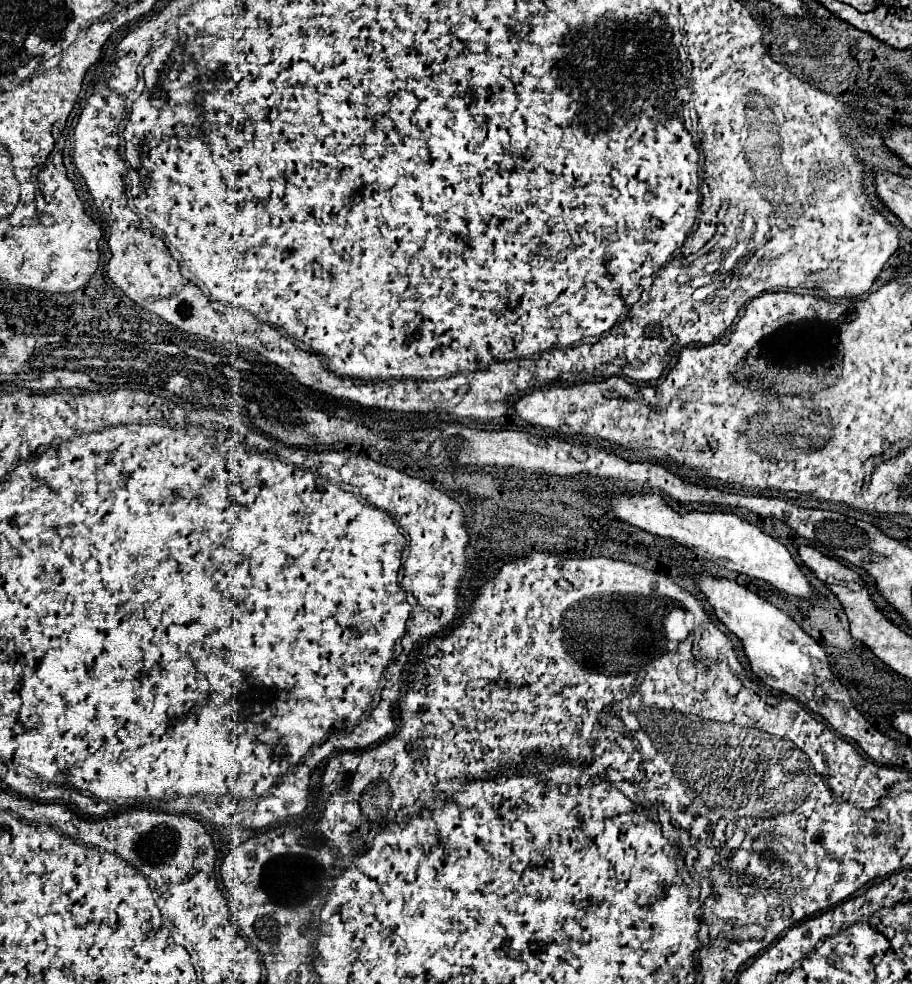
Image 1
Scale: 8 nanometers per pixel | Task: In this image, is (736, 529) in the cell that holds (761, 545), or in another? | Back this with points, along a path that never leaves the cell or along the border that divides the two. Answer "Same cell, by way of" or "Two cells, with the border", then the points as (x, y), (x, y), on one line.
Same cell, by way of (749, 536)

